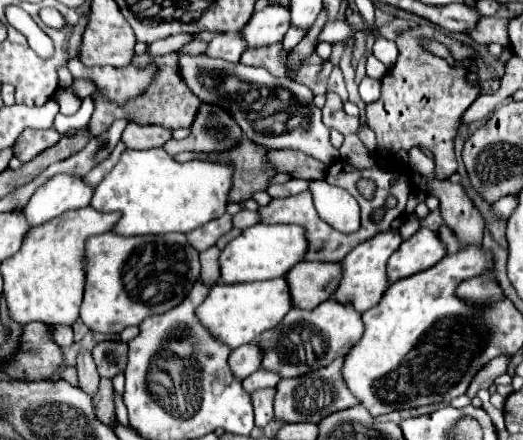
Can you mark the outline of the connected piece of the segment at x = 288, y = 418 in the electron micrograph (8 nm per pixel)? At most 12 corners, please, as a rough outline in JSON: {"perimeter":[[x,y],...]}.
{"perimeter":[[342,363],[282,379],[274,417],[304,423],[348,409],[358,399],[342,381]]}

